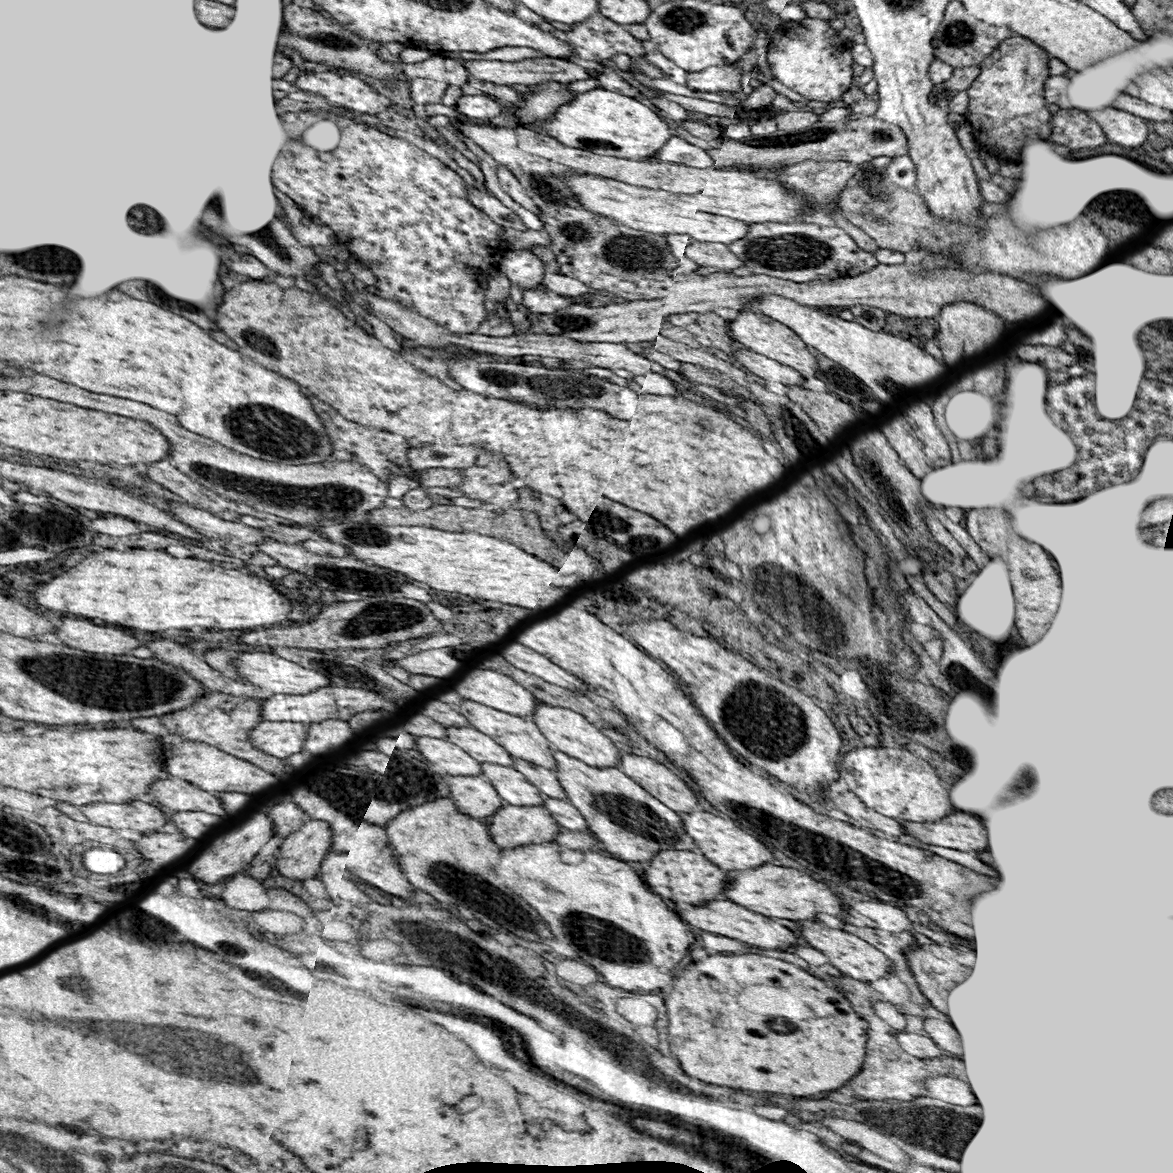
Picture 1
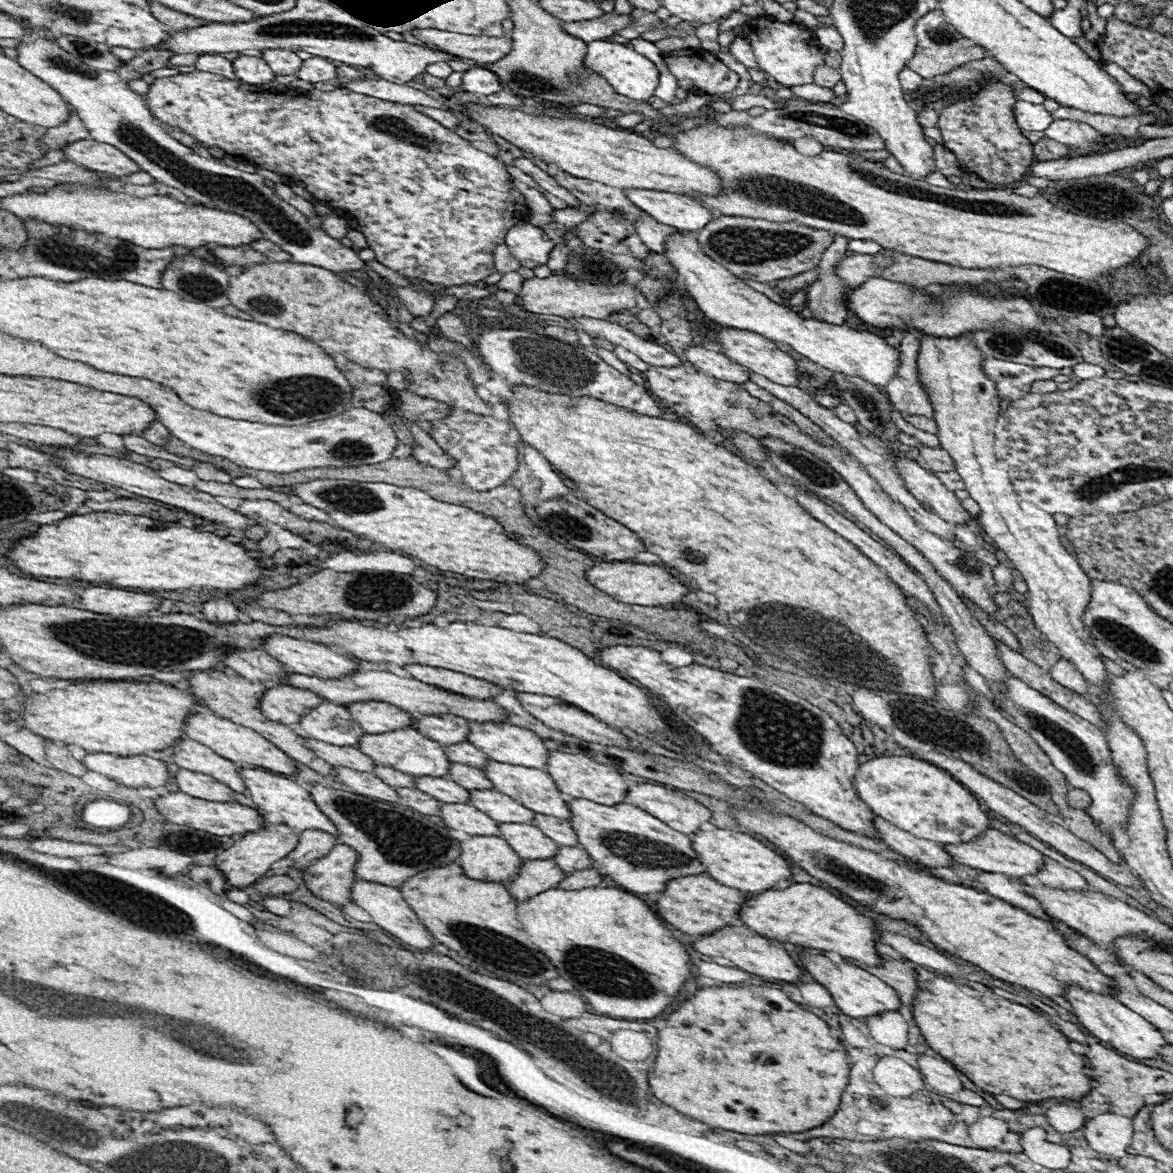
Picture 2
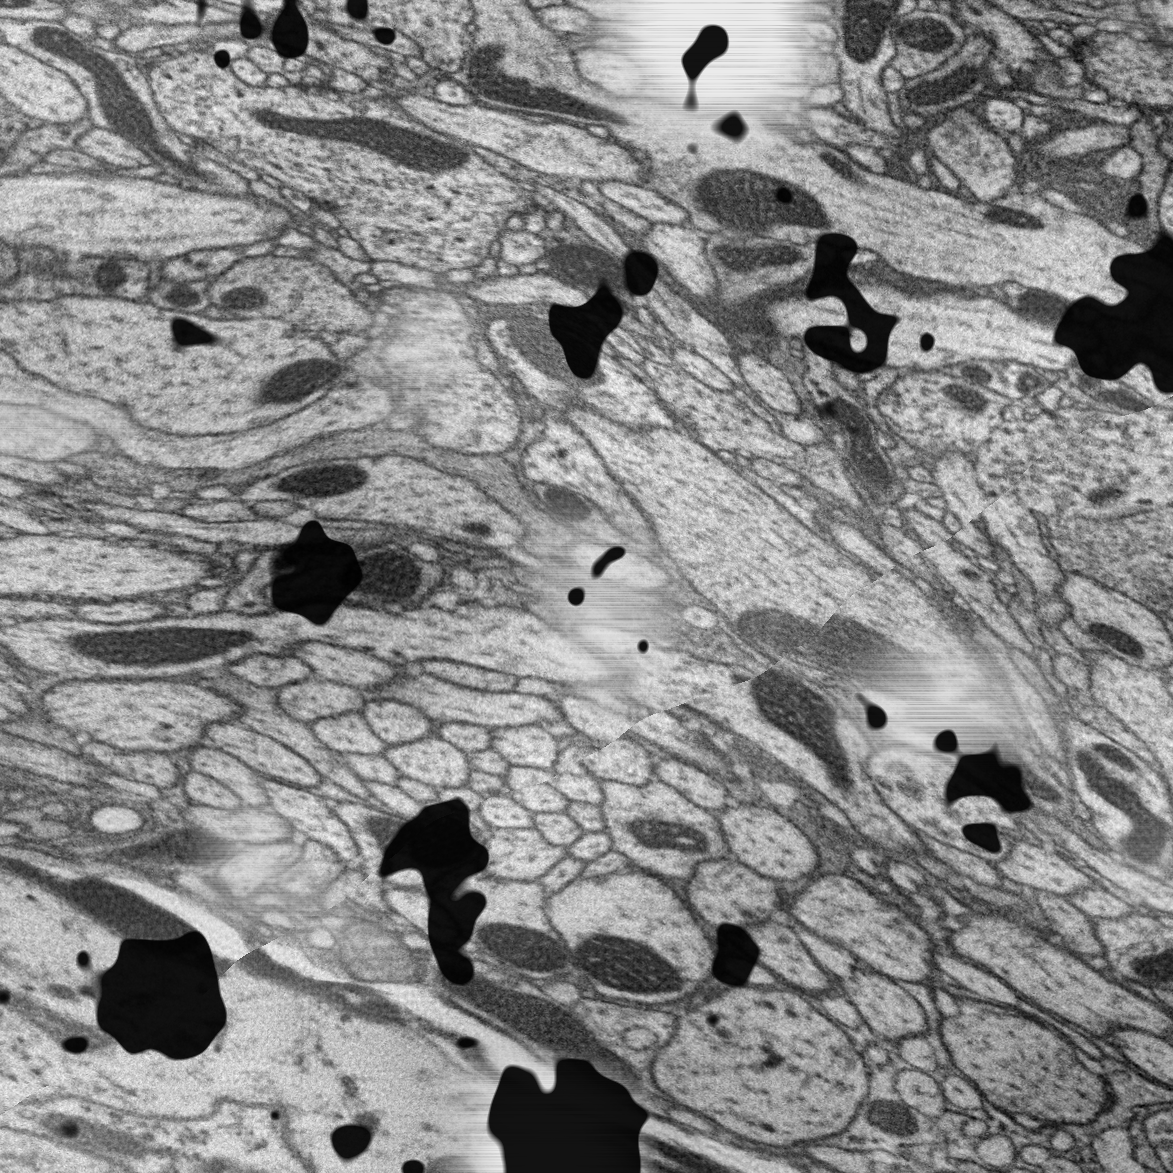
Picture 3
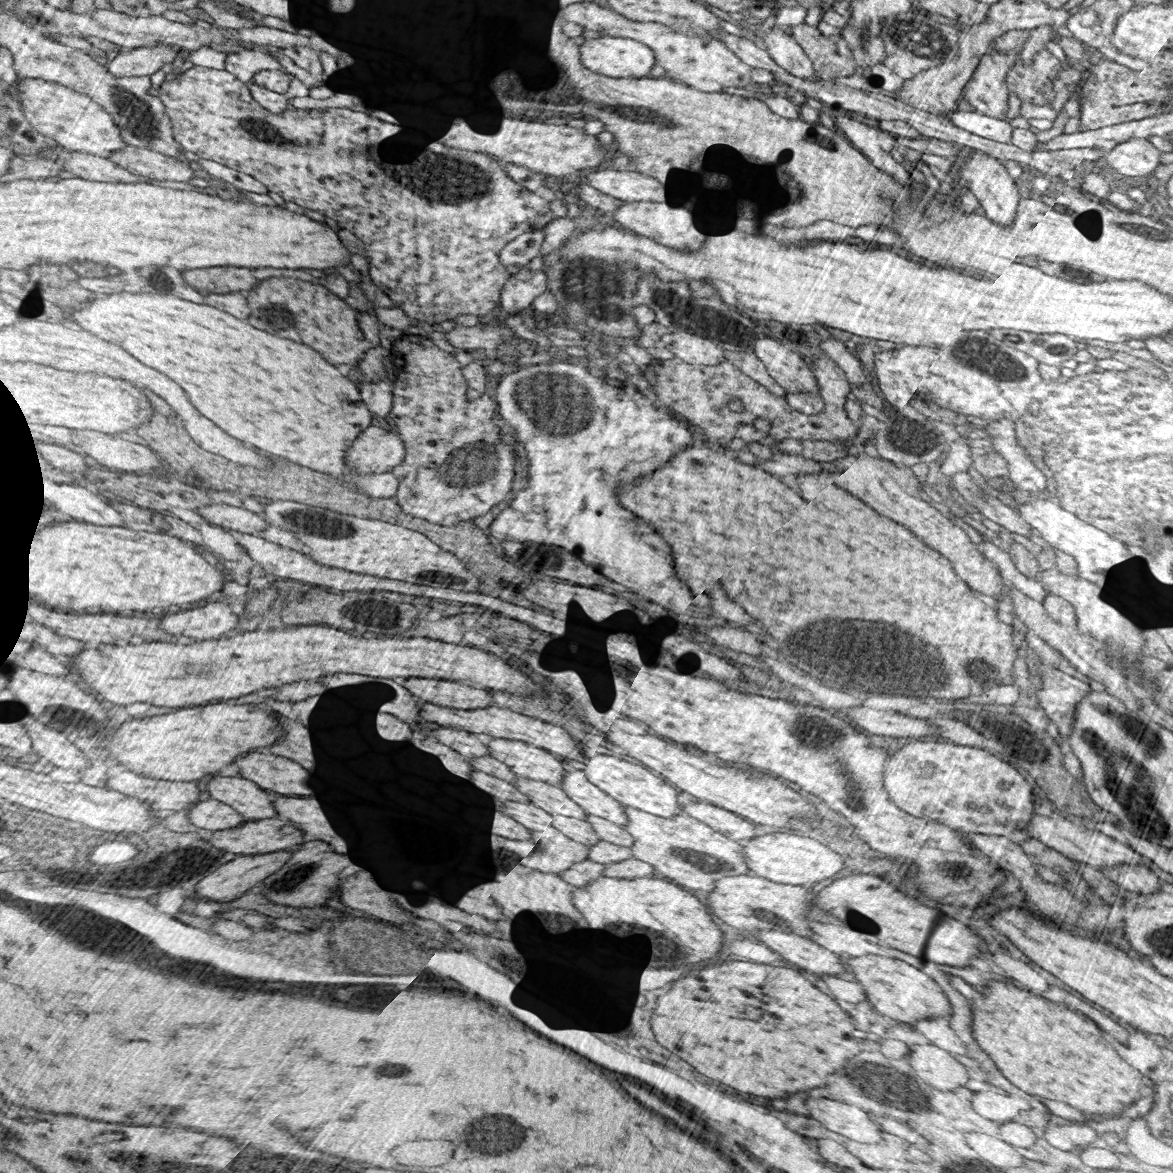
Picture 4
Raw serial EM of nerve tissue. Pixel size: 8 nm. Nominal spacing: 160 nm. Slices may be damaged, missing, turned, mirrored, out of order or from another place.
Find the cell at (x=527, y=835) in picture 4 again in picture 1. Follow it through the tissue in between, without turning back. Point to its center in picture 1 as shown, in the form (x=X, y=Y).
(x=449, y=758)

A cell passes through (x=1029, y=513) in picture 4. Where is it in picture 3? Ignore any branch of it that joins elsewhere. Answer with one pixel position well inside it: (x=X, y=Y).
(x=1123, y=627)

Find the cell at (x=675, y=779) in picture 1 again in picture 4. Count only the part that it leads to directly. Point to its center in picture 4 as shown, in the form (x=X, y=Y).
(x=733, y=826)

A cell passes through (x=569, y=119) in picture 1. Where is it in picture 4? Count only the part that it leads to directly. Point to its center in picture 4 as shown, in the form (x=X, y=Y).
(x=626, y=59)

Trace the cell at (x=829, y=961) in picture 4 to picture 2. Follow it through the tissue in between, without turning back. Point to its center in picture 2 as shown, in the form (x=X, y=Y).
(x=751, y=952)

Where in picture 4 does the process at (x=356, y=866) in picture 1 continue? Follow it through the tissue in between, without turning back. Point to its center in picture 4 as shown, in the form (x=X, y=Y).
(x=456, y=921)

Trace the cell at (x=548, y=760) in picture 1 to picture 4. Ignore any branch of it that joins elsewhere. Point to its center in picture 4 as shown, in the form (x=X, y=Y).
(x=552, y=799)

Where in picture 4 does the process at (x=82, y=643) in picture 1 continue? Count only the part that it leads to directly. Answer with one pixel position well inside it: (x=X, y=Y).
(x=209, y=621)

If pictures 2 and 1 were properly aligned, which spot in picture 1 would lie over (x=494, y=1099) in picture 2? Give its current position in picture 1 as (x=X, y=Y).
(x=510, y=1074)

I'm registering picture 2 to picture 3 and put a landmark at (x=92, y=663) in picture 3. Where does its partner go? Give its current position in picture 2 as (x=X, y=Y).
(x=116, y=662)

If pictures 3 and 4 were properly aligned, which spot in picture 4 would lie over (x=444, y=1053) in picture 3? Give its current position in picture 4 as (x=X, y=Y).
(x=491, y=1016)

